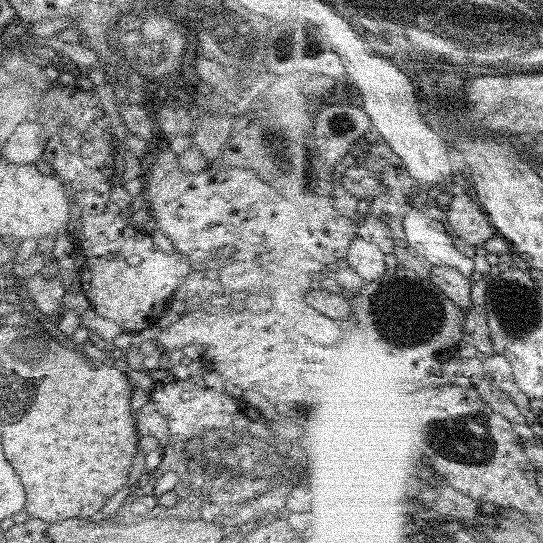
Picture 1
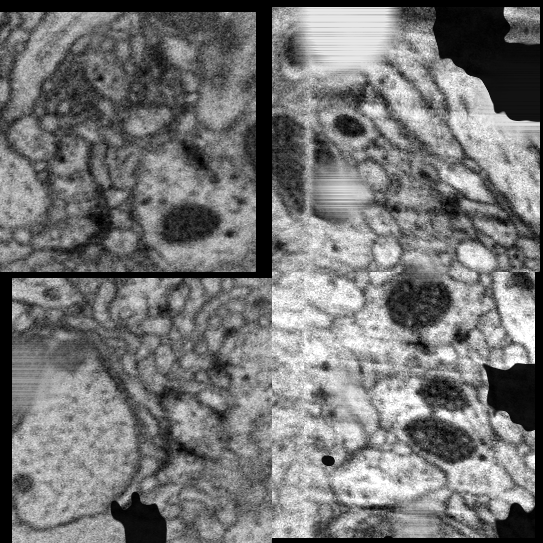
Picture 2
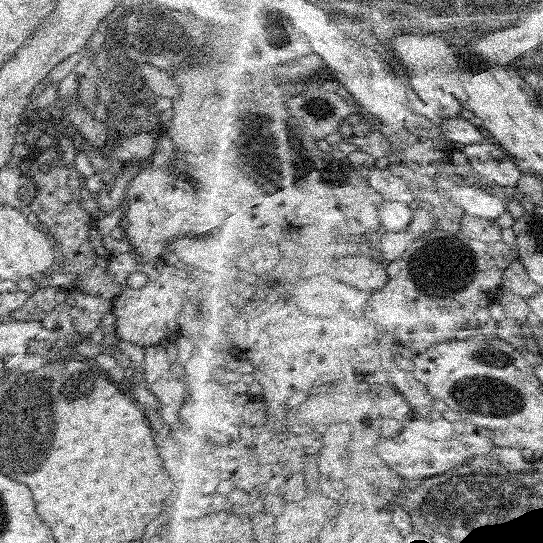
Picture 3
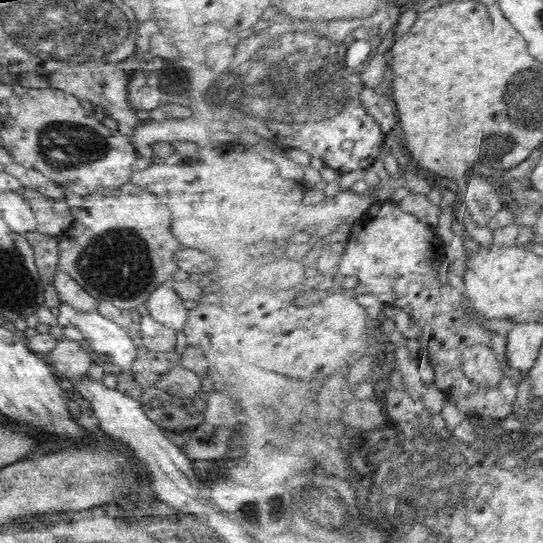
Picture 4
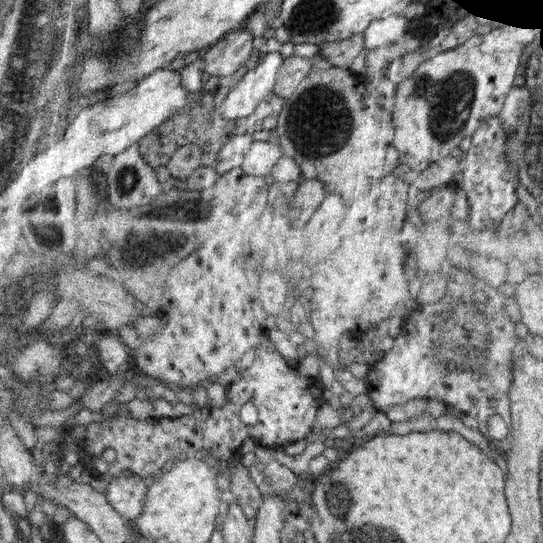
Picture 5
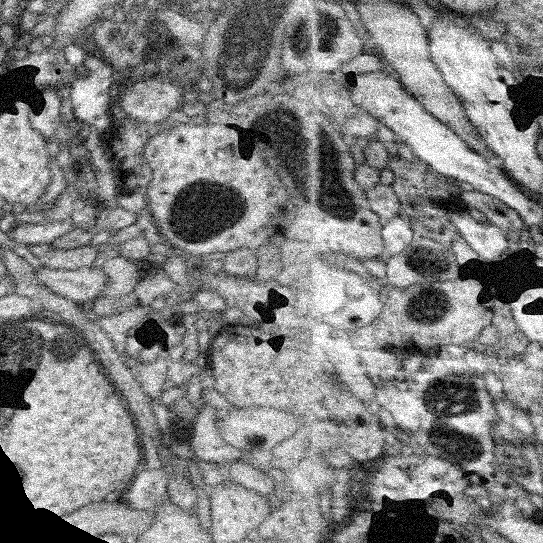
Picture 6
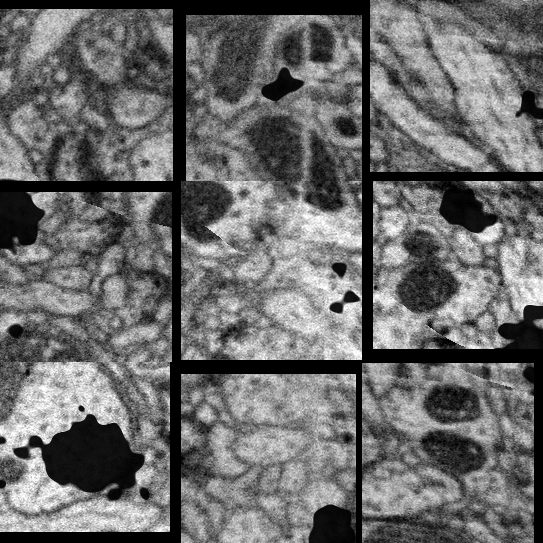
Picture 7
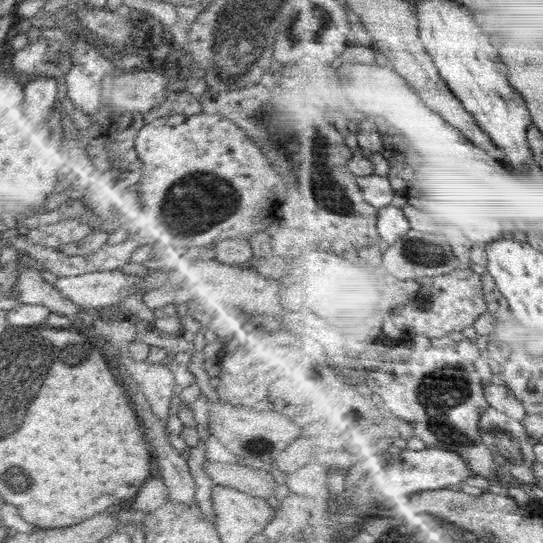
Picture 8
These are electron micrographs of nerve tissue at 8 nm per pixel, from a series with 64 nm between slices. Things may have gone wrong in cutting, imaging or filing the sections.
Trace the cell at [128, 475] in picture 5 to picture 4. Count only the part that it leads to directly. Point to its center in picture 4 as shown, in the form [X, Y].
[523, 342]

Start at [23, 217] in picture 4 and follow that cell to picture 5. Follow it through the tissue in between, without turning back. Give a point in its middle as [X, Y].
[391, 28]

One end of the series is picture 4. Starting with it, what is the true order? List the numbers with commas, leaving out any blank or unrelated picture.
4, 1, 5, 3, 2, 7, 6, 8

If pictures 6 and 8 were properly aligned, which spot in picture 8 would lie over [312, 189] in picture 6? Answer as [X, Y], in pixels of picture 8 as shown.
[305, 182]

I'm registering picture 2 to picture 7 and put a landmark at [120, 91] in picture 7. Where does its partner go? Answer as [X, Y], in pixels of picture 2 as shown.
[124, 99]

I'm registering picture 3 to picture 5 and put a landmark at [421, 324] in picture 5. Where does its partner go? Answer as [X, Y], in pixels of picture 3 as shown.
[266, 413]

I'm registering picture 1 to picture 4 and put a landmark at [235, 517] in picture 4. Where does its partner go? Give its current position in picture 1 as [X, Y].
[327, 46]

